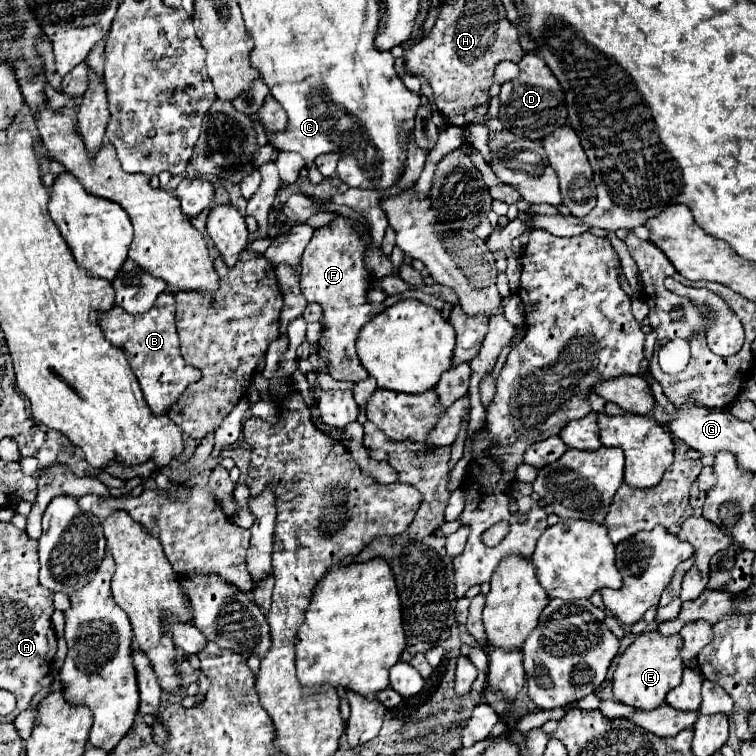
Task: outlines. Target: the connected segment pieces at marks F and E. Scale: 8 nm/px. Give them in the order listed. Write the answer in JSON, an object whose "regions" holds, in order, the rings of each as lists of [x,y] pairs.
{"regions":[[[[337,215],[325,227],[315,229],[313,239],[303,253],[303,273],[299,281],[303,297],[307,301],[319,301],[319,305],[323,307],[323,317],[319,321],[323,327],[319,337],[319,355],[327,365],[327,373],[339,381],[351,383],[369,377],[355,349],[359,331],[371,321],[371,317],[379,315],[385,309],[385,305],[373,307],[367,303],[371,275],[365,269],[365,251],[367,243],[363,241],[363,235],[355,227],[355,223]]],[[[657,631],[641,633],[619,657],[615,677],[613,677],[615,699],[639,711],[661,707],[665,703],[667,693],[681,683],[681,677],[683,677],[681,647],[683,647],[681,635],[661,637]]]]}

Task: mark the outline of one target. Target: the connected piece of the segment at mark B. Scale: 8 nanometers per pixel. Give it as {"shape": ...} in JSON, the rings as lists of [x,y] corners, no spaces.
{"shape":[[[163,291],[157,297],[155,305],[147,313],[141,313],[141,315],[125,313],[125,309],[115,305],[109,311],[99,315],[99,325],[103,329],[105,339],[125,351],[125,355],[131,363],[131,369],[145,395],[145,401],[153,409],[153,413],[157,413],[157,415],[167,413],[169,405],[173,401],[177,401],[181,397],[181,393],[201,377],[199,369],[191,367],[179,353],[173,293]]]}

